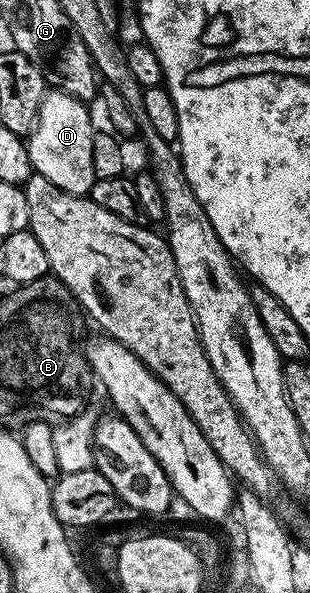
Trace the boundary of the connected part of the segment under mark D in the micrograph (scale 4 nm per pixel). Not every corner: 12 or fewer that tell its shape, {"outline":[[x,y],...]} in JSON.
{"outline":[[50,89],[27,140],[34,173],[88,195],[88,105]]}

